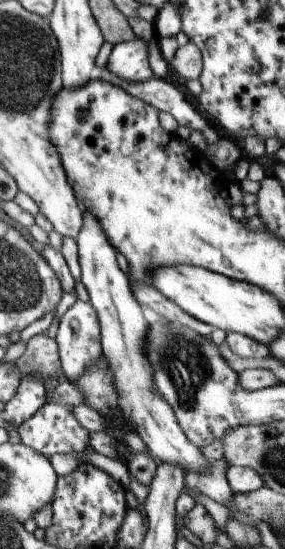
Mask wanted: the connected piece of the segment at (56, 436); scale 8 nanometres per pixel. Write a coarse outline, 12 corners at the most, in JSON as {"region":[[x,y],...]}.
{"region":[[45,403],[18,429],[45,458],[79,456],[89,431],[71,407]]}

